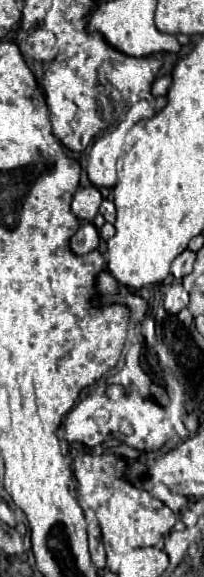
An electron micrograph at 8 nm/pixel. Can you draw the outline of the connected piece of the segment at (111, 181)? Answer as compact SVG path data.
M121 123L117 129L109 131L107 135L99 137L87 157L87 177L95 187L113 189L117 183L117 169L115 161L123 149L125 133L129 131L131 123Z

